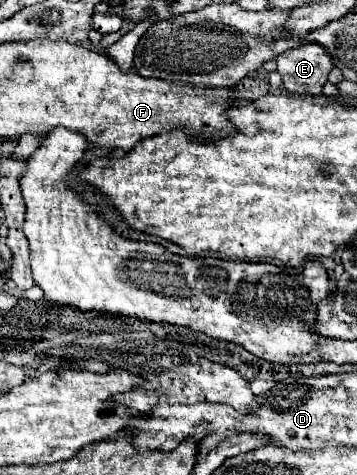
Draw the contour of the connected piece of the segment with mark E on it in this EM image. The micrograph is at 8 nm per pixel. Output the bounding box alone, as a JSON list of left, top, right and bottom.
[276,43,332,95]

